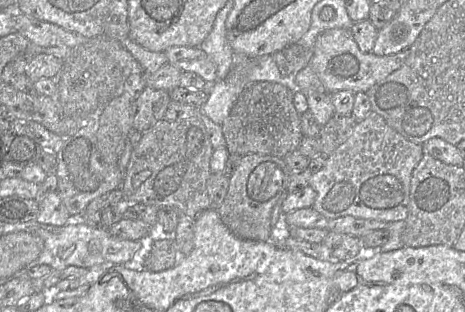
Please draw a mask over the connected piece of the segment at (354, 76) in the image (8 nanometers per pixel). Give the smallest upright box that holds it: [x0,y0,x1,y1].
[310,29,409,94]

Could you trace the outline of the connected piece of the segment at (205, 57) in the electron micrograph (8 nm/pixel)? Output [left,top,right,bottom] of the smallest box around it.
[164,46,217,82]

